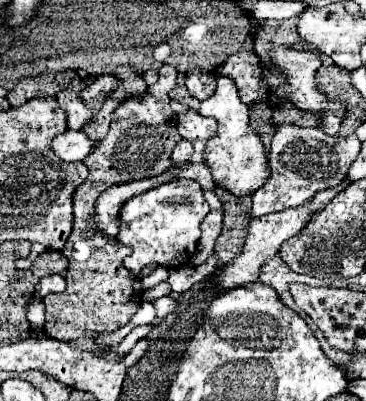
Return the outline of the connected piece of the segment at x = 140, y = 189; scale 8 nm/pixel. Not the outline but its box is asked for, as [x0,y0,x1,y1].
[95,173,175,237]

